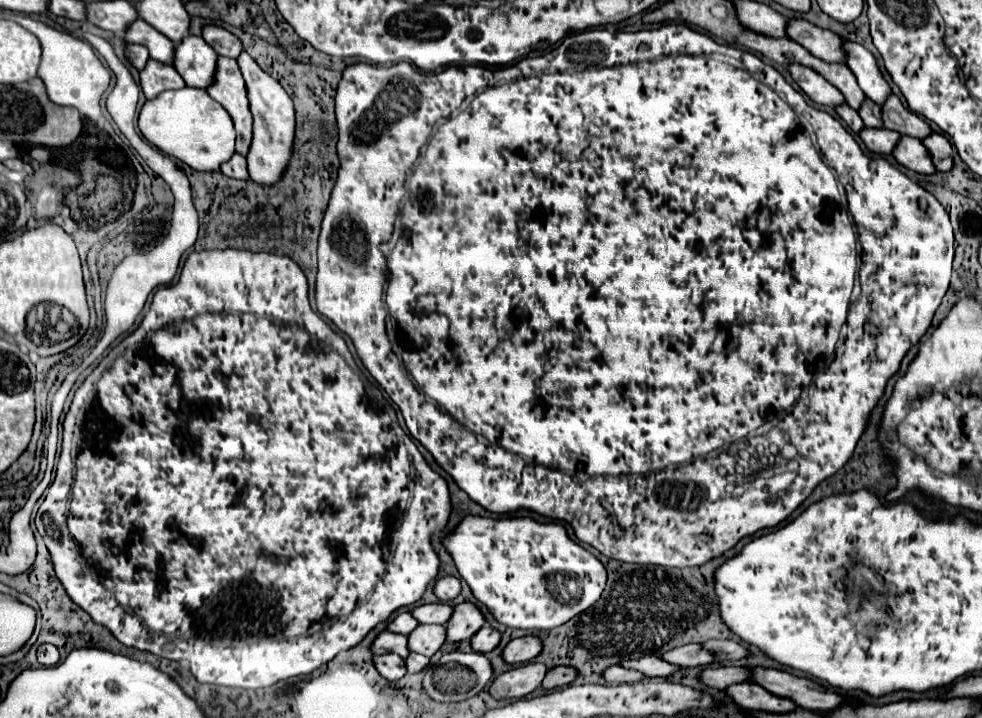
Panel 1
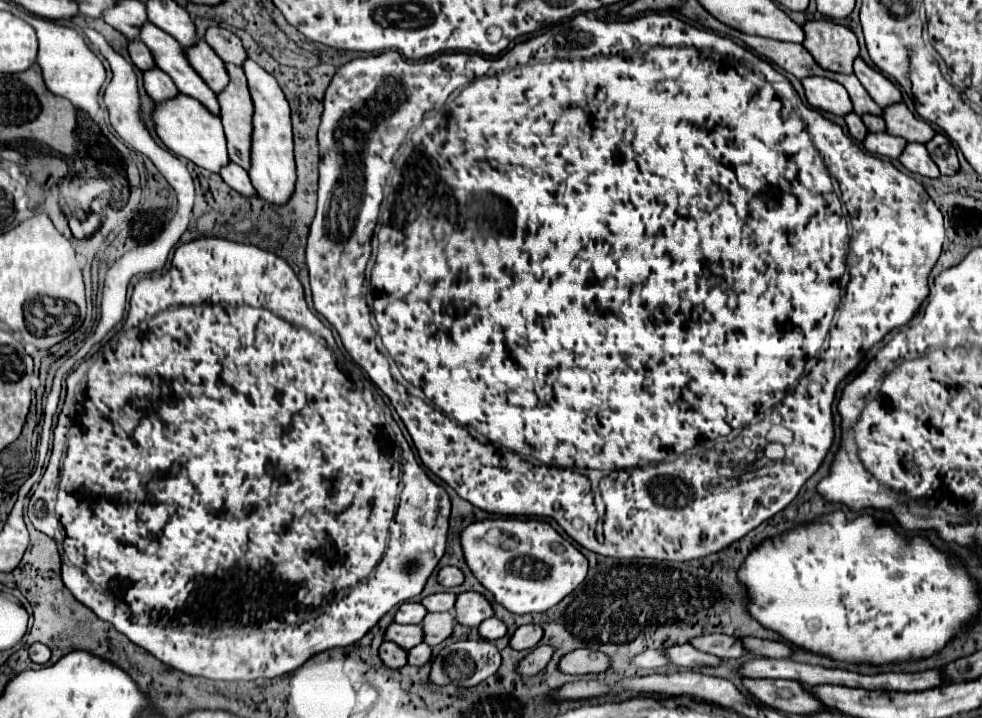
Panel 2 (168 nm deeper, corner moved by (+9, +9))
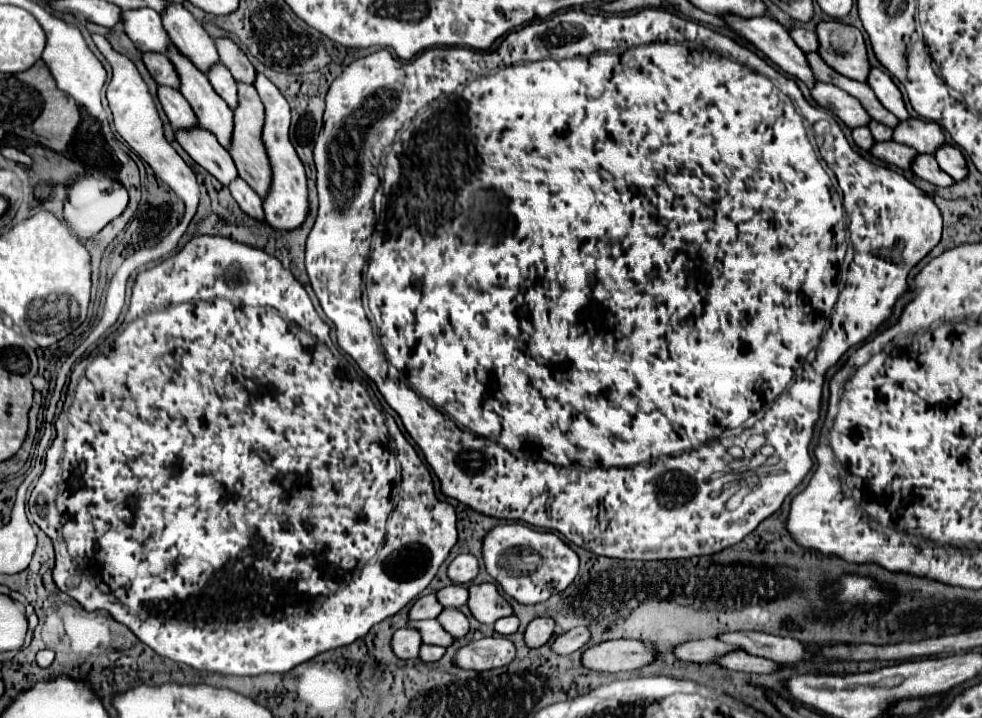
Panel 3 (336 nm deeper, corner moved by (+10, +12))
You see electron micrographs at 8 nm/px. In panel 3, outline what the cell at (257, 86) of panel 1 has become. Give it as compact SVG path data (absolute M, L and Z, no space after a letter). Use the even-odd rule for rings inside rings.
M257 72L255 82L253 82L255 90L259 92L259 98L265 106L265 124L263 124L263 144L269 156L269 164L273 170L271 176L271 186L267 196L263 198L263 210L265 210L265 220L279 228L279 230L293 230L297 226L303 224L305 216L307 216L307 176L305 176L305 168L289 140L289 120L291 120L291 112L289 112L289 104L283 98L283 94L279 92L279 88L261 72Z

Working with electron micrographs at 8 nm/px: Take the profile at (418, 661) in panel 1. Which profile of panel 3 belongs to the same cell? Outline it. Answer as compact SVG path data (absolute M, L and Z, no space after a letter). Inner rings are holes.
M421 644L421 650L419 650L419 658L421 658L423 662L435 662L435 660L439 660L443 654L445 654L445 648L441 648L441 646Z

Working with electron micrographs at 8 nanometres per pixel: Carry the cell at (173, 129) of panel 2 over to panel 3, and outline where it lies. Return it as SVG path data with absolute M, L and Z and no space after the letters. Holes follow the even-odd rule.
M195 124L191 128L175 130L175 138L181 144L181 148L199 166L203 166L209 174L213 174L221 184L227 186L231 180L237 178L237 168L229 152L225 152L225 148L219 144L213 132Z

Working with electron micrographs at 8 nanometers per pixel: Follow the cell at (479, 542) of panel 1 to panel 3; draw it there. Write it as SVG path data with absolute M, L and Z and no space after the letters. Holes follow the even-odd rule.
M499 524L491 528L481 542L481 556L487 572L505 594L519 604L539 604L551 594L565 590L577 576L579 556L557 534L535 530L527 524Z

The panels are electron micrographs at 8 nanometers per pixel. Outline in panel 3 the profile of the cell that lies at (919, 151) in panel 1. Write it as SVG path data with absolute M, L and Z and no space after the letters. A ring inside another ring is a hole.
M917 154L915 158L917 158L917 160L913 160L911 170L913 170L919 178L923 178L923 180L935 184L935 186L941 186L941 188L955 184L955 180L951 180L951 176L945 174L945 172L939 168L939 164L937 164L937 160L935 160L933 154Z

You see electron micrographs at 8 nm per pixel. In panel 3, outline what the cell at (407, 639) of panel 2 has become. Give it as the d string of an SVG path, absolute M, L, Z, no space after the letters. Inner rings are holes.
M421 620L421 622L409 622L409 628L415 628L421 634L421 640L425 644L435 644L435 646L449 646L453 638L441 628L437 620Z

